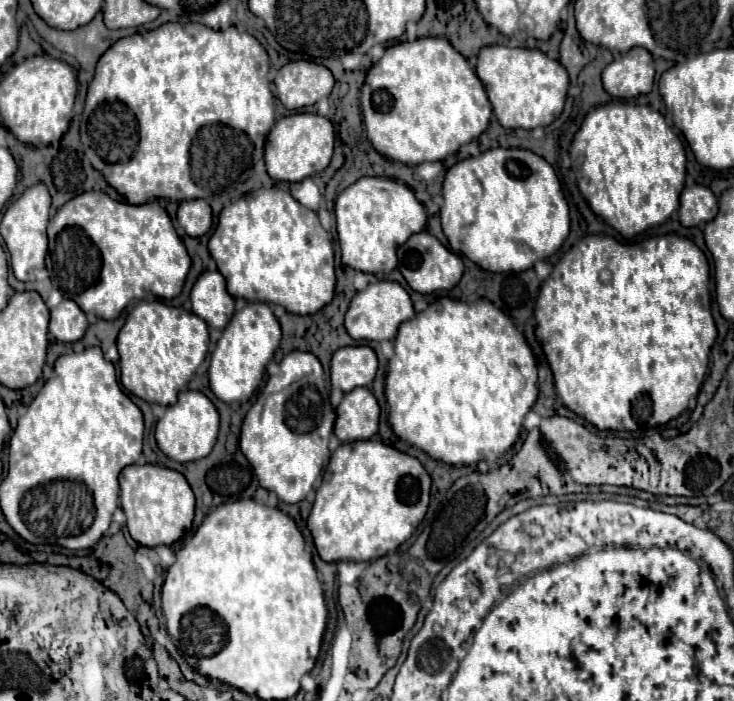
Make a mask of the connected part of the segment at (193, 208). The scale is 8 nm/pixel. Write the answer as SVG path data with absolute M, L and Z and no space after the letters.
M206 200L182 202L178 208L178 226L192 238L204 236L212 228L212 208Z

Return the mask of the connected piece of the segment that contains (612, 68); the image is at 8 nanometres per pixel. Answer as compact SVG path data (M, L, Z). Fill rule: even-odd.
M632 48L602 72L604 90L614 98L636 98L648 94L654 84L654 62L648 50Z

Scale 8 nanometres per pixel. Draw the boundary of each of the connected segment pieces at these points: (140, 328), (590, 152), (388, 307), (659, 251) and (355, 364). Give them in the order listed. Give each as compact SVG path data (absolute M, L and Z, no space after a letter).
M158 300L140 302L132 308L118 334L118 352L122 386L150 404L172 406L176 404L178 392L190 382L206 358L208 326L202 318L196 318L196 314L184 308L166 306Z
M612 102L612 104L606 104L606 106L600 106L596 110L592 110L584 118L580 130L576 132L576 136L572 140L572 146L570 146L570 154L580 156L580 166L578 166L578 188L580 188L580 192L588 200L590 208L594 210L594 214L600 216L600 218L604 218L622 238L634 238L634 236L642 234L644 230L648 230L650 226L662 224L680 206L680 192L684 188L684 176L686 176L686 154L684 154L684 146L682 146L680 138L672 132L672 128L666 124L664 116L660 112L656 112L656 110L652 110L650 106L640 106L640 104L632 104L632 102Z
M376 282L370 284L366 290L358 292L352 302L350 308L346 312L346 332L350 334L350 338L354 340L374 340L374 342L382 342L382 340L394 340L398 326L406 320L410 320L414 316L414 306L412 300L408 296L408 292L398 284L398 282Z
M592 234L582 238L578 244L574 244L554 266L552 274L542 282L540 294L536 298L536 308L534 308L534 318L536 318L534 334L536 334L536 340L542 344L544 356L554 374L554 388L562 404L600 430L646 430L658 424L666 424L668 420L680 416L702 386L708 360L710 360L710 348L717 337L716 324L710 314L708 282L710 282L710 268L704 252L692 240L676 234L654 236L644 240L632 240L632 242L620 242L612 236Z
M370 346L338 348L330 360L330 384L342 392L366 386L374 380L378 358Z

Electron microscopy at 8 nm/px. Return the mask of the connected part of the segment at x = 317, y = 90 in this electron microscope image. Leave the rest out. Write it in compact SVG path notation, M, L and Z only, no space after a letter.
M296 60L280 68L274 86L286 110L302 110L332 92L334 76L326 66Z

